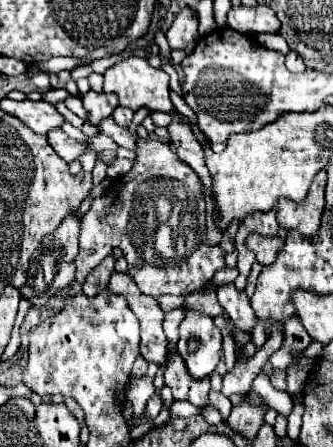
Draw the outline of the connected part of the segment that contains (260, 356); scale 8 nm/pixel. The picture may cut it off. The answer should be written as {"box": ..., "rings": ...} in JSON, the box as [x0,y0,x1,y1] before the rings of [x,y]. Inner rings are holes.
{"box":[221,322,283,396],"rings":[[[273,322],[273,328],[269,332],[269,338],[265,340],[265,344],[249,358],[249,362],[237,364],[233,370],[229,370],[223,376],[223,388],[221,392],[225,396],[231,394],[241,394],[245,396],[251,390],[251,382],[255,380],[255,376],[265,370],[263,366],[267,364],[269,356],[279,348],[279,344],[283,344],[283,330],[281,330],[281,322]]]}

